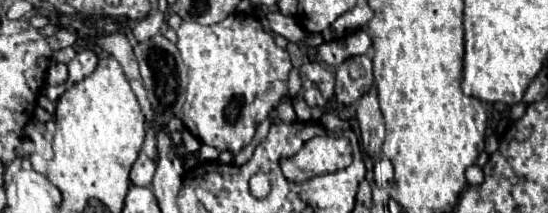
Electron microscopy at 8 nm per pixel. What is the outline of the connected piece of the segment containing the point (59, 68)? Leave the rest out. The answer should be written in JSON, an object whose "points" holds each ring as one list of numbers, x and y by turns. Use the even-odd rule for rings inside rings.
{"points":[[64,63,52,65,46,73,47,85,60,85,60,83,66,83,66,79,68,79,68,69]]}

